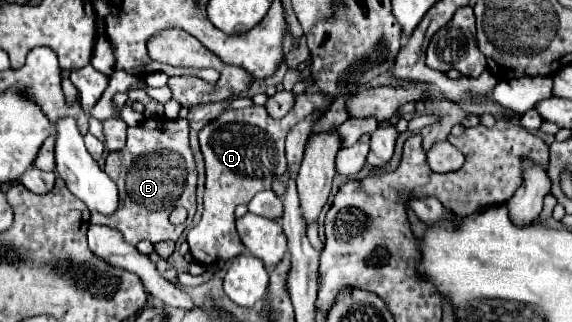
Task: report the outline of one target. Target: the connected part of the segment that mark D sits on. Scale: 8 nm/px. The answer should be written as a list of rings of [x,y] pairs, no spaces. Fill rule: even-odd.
[[[305,92],[299,94],[293,108],[279,120],[269,118],[263,106],[251,106],[243,110],[223,110],[217,120],[209,122],[199,132],[201,152],[205,156],[207,166],[207,182],[205,182],[205,196],[203,196],[203,216],[201,220],[187,232],[187,244],[191,248],[193,260],[211,266],[217,260],[231,260],[245,252],[245,246],[235,230],[235,208],[239,204],[249,204],[251,198],[261,192],[269,190],[273,180],[285,174],[285,136],[287,132],[301,122],[307,114],[323,104],[323,94],[319,92]]]

